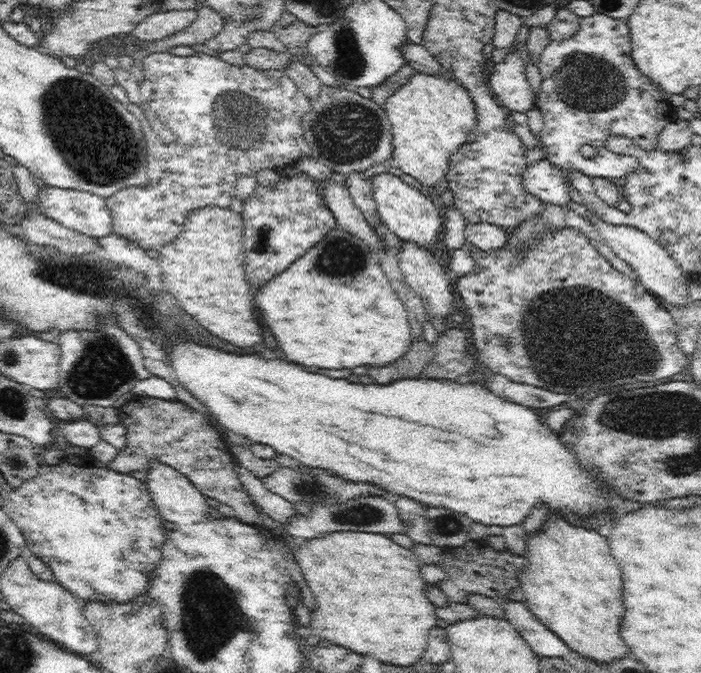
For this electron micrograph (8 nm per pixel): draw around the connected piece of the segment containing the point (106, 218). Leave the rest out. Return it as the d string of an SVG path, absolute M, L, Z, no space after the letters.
M46 186L40 188L38 198L40 203L37 206L32 205L31 209L58 222L61 226L73 228L97 240L112 234L112 214L104 197L89 191Z

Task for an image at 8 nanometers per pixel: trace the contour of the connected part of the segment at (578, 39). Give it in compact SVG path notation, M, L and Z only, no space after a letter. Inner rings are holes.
M595 12L592 16L579 19L578 32L566 40L551 40L540 54L537 63L541 74L537 105L541 110L544 125L540 141L546 159L558 168L577 170L590 177L622 178L638 168L638 159L631 155L609 151L605 148L606 139L611 134L625 136L644 150L654 150L662 130L667 124L677 121L676 108L670 104L668 94L662 92L649 78L636 70L631 57L631 34L627 18L615 19ZM582 144L592 144L599 149L599 152L592 158L586 158L579 151Z

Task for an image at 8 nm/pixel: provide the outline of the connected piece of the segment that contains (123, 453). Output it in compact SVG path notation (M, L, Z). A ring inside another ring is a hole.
M135 395L118 413L120 423L127 428L127 443L108 463L110 469L122 474L146 473L160 462L160 465L166 465L188 477L205 497L215 498L219 504L231 506L235 517L244 524L262 527L260 509L250 498L234 469L228 441L204 414L179 400L172 402Z

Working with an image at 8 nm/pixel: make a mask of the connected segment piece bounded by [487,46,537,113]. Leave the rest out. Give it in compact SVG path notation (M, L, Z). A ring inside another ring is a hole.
M525 46L522 53L507 52L504 61L494 66L493 73L488 73L488 83L500 106L507 106L512 112L526 113L535 104L534 94L526 78L524 65L530 61Z

